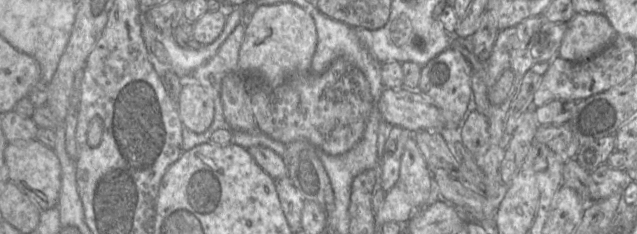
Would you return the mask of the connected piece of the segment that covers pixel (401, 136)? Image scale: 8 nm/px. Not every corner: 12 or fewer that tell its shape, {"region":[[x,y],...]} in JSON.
{"region":[[392,126],[380,162],[385,192],[399,182],[401,159],[413,133]]}

